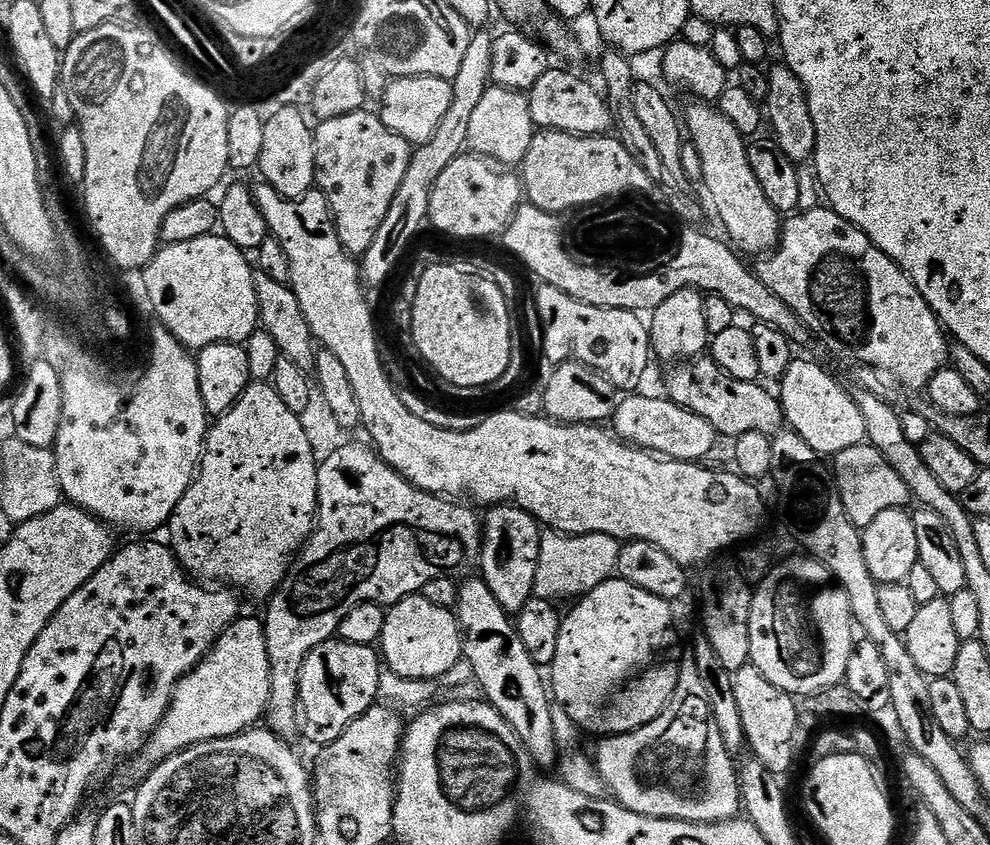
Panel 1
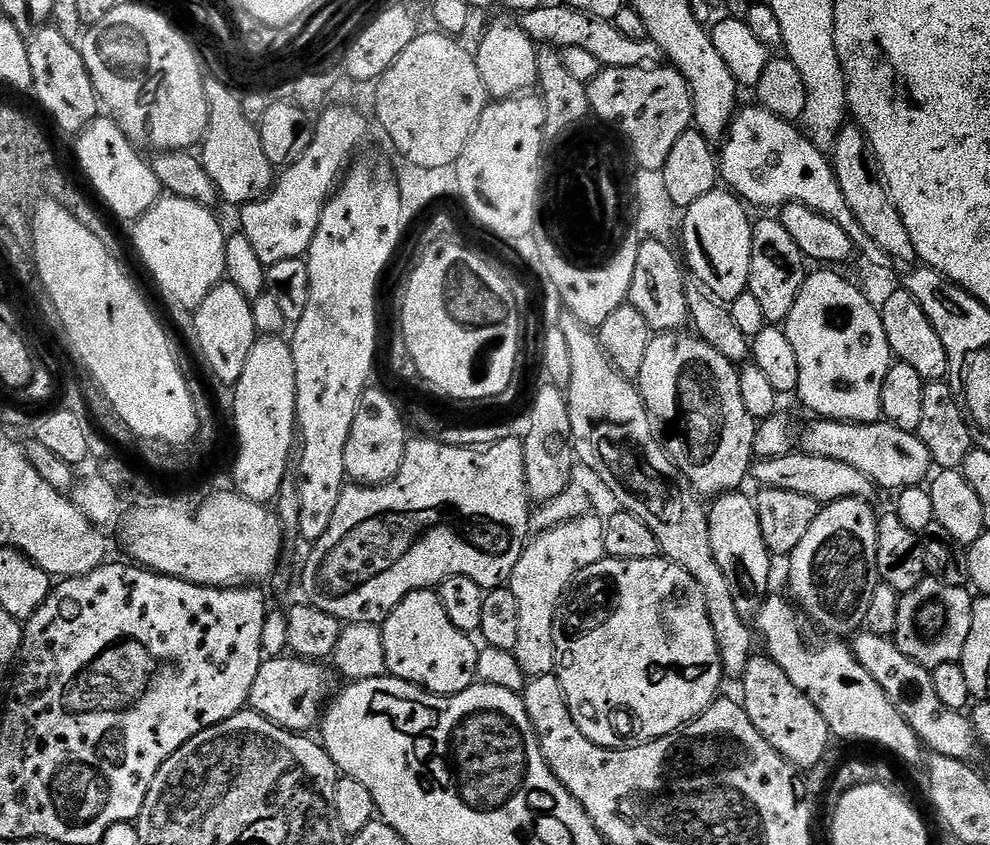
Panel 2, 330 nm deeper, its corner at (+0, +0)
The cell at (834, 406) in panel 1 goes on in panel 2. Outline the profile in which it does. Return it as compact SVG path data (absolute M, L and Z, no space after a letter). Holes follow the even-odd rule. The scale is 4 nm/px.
M816 270L806 278L806 282L802 286L802 290L798 294L798 302L794 302L794 310L790 310L788 319L784 321L782 327L784 333L790 338L790 346L794 346L794 354L798 354L798 386L795 395L800 396L800 400L813 413L816 418L825 420L844 420L847 424L875 424L882 416L882 382L886 382L886 374L892 368L894 357L888 339L886 338L886 330L882 326L882 318L880 317L880 308L872 305L868 301L868 296L860 288L855 288L848 280L843 280L836 270Z

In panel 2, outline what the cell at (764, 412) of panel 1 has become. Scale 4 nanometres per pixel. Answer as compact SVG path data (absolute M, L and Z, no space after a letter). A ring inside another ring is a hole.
M654 240L643 241L641 248L638 250L638 258L635 259L634 278L633 282L630 283L630 290L627 299L627 303L632 304L634 306L634 310L638 310L638 314L642 314L642 318L646 318L646 322L648 323L649 326L652 327L653 333L656 334L659 334L661 332L674 332L683 329L685 325L689 323L688 307L686 306L686 268L685 265L682 263L681 257L677 255L677 253L676 257L675 254L672 253L671 250L668 248L670 248L669 245L662 241L654 241Z

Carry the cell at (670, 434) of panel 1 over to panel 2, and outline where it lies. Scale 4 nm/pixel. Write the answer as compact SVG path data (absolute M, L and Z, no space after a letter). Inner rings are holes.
M816 418L811 422L813 424L802 428L798 436L798 444L802 451L808 456L846 462L846 466L858 470L858 474L866 474L866 478L877 489L915 488L923 485L933 471L930 450L926 450L926 446L915 432L898 430L898 426L887 422L847 424L844 420L823 418Z

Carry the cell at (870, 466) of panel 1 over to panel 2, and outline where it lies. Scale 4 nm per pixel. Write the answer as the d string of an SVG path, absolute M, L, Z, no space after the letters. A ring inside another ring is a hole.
M794 450L789 456L774 458L773 460L760 460L751 469L751 479L757 480L761 489L790 490L798 494L806 494L806 498L814 498L821 505L833 504L836 500L865 500L869 499L874 486L866 478L866 474L858 474L846 462L834 462L830 458L808 456L802 450Z

